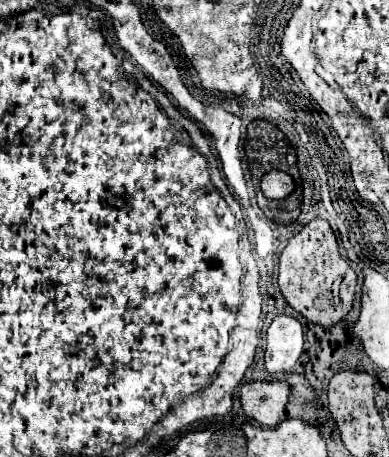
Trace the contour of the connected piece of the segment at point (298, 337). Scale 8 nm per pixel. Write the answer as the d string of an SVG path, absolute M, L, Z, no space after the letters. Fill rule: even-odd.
M286 314L276 316L266 332L264 362L268 374L278 378L290 372L302 354L302 344L302 324Z

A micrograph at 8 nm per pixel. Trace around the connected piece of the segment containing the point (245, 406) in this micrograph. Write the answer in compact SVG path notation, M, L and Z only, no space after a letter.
M284 380L250 382L240 388L240 404L246 418L262 426L276 426L282 420L288 396L290 386Z

